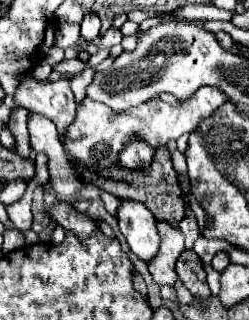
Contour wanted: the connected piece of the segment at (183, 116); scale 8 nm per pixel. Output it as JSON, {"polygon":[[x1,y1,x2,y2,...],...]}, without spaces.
{"polygon":[[212,86,198,88,192,98,180,100,178,106,164,104,160,98,154,98,154,100,146,100,140,106,128,108,124,112,114,112,106,104,92,102,92,100,86,98,84,104,78,106,74,124,68,128,68,142,64,144,64,148,82,166,110,168,110,166,114,166,118,162,118,152,122,150,122,144,130,136,134,136,134,134,142,136,152,148,164,146,172,138,176,140,182,134,190,134,194,128,198,128,202,118,212,116,212,112,224,102,228,102,224,92,218,90,218,88,212,88]]}

